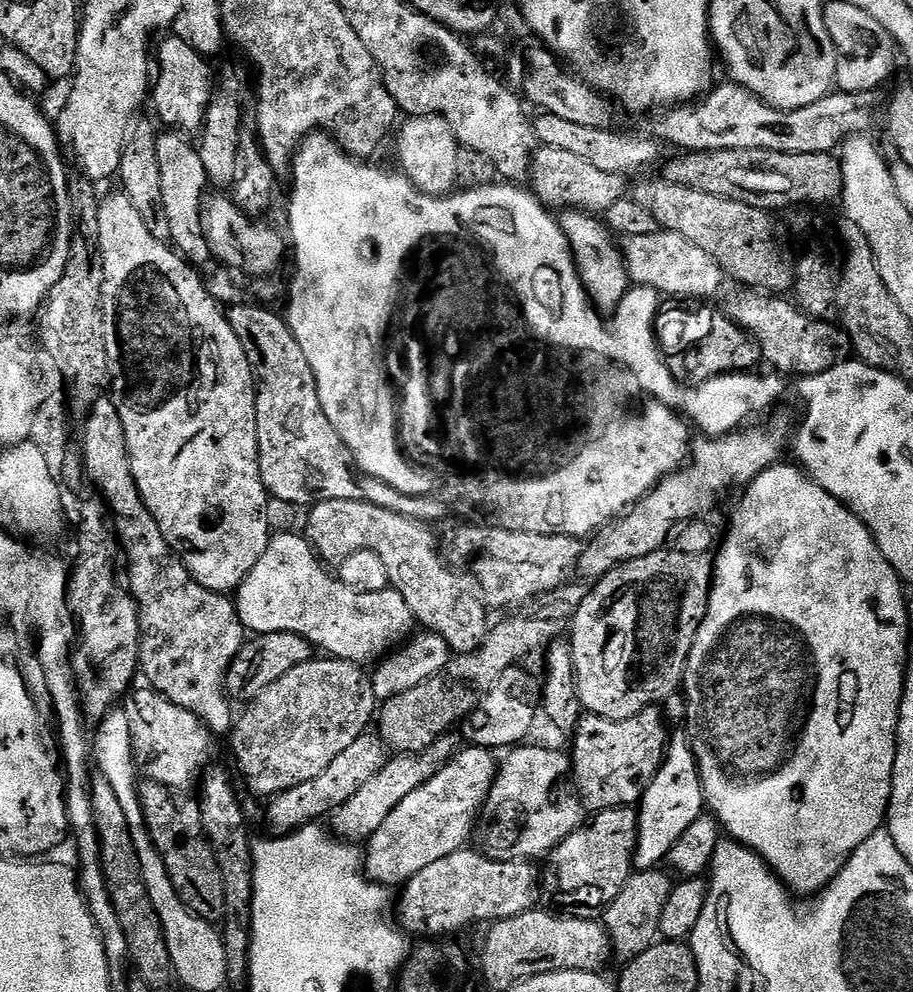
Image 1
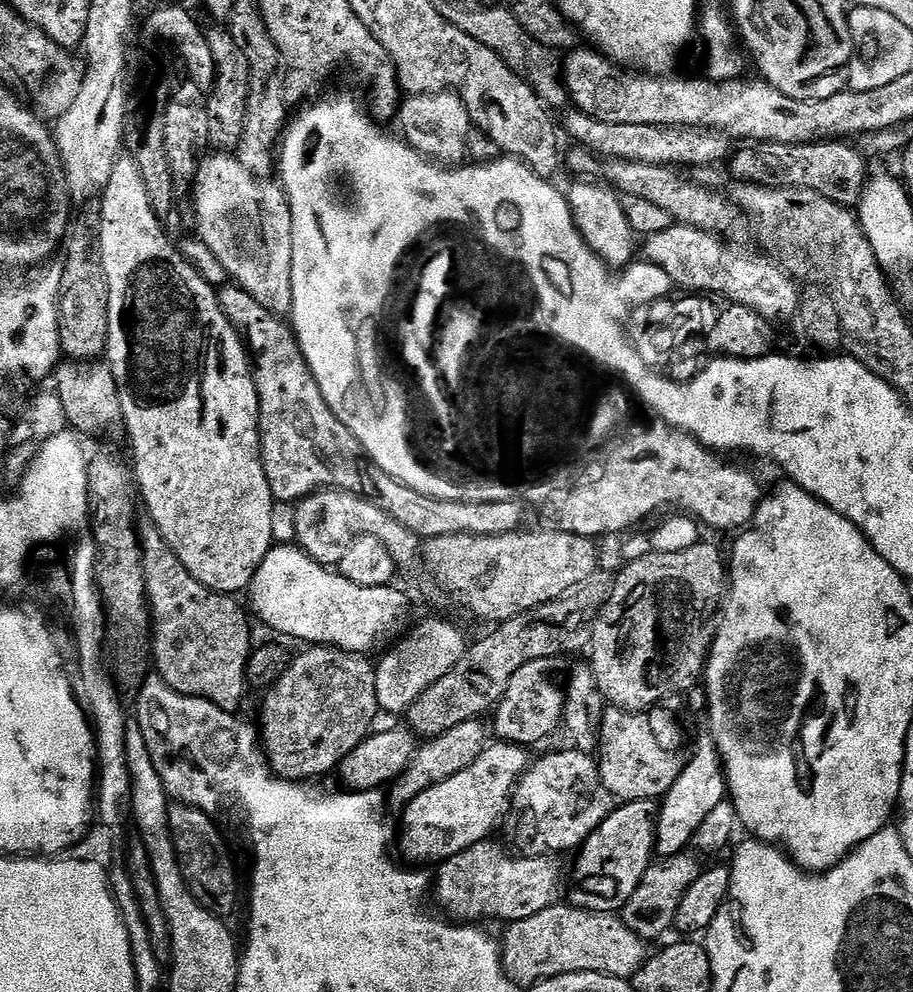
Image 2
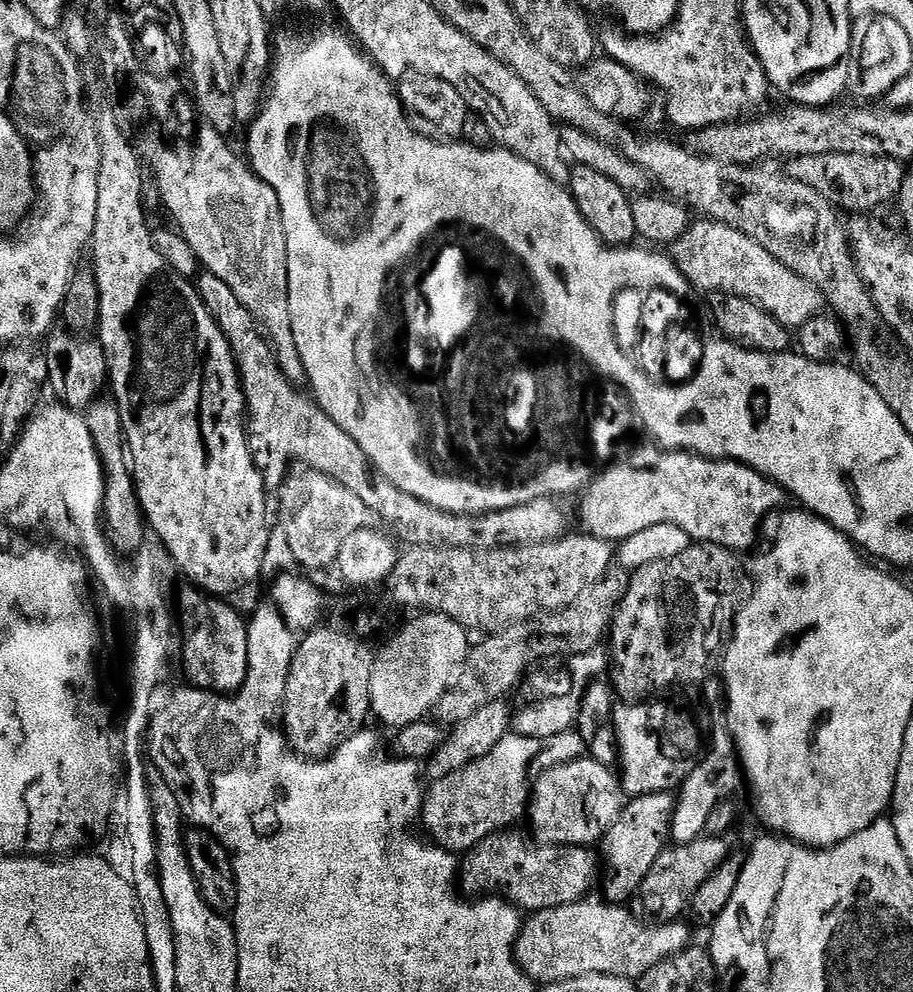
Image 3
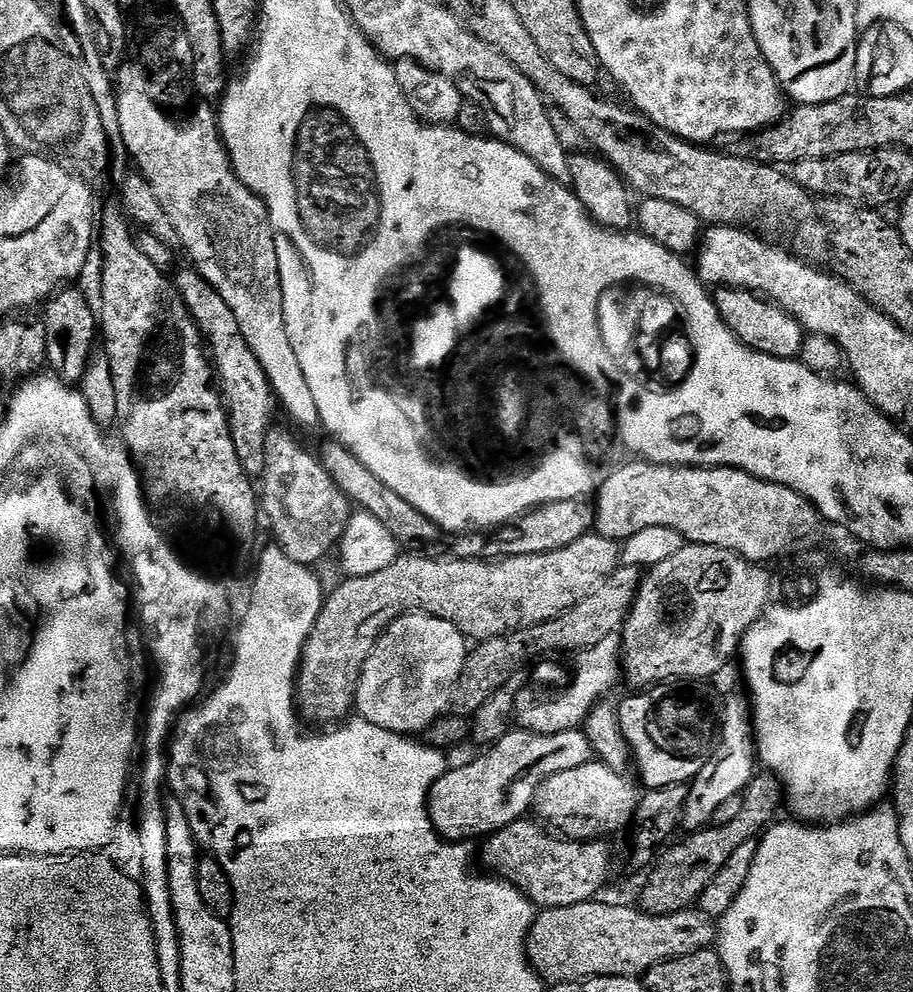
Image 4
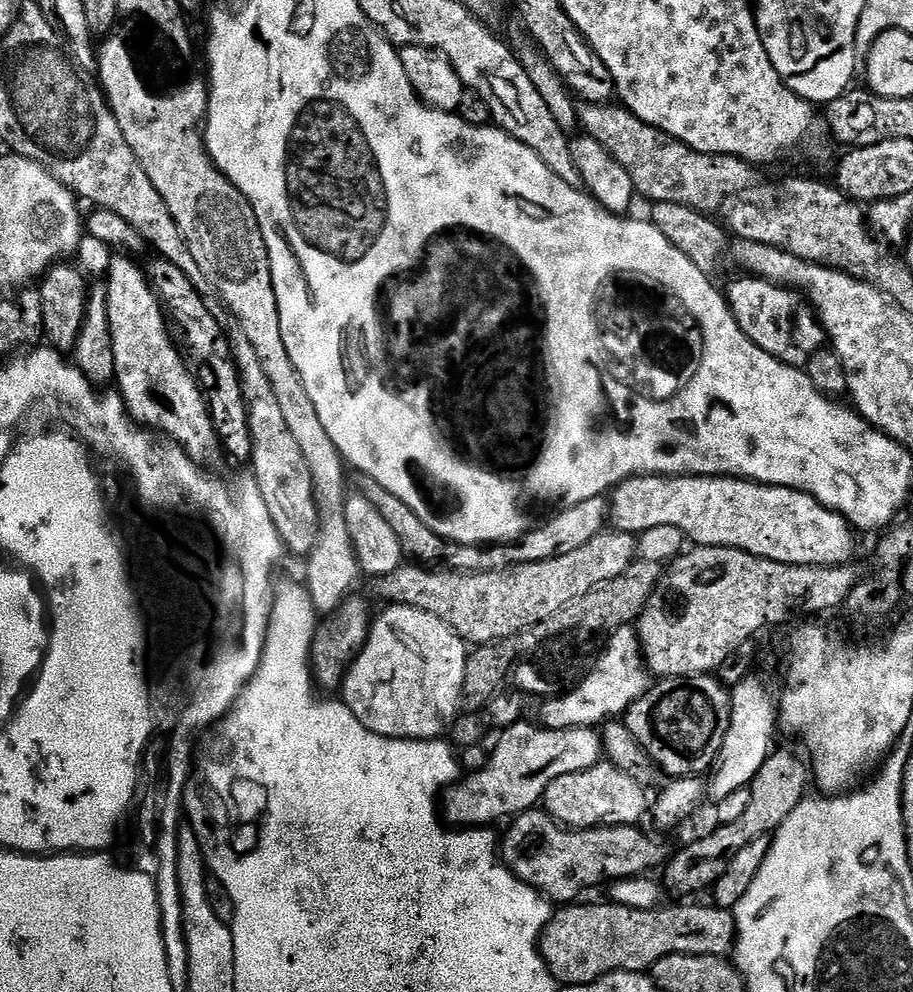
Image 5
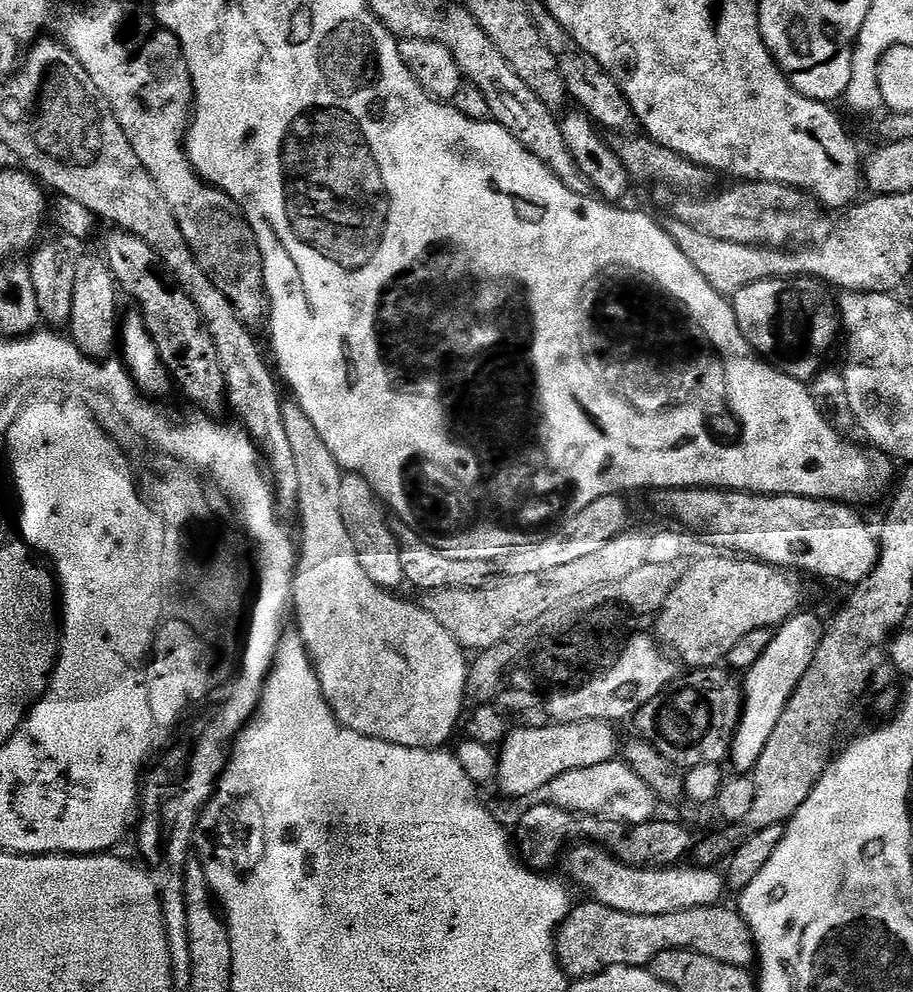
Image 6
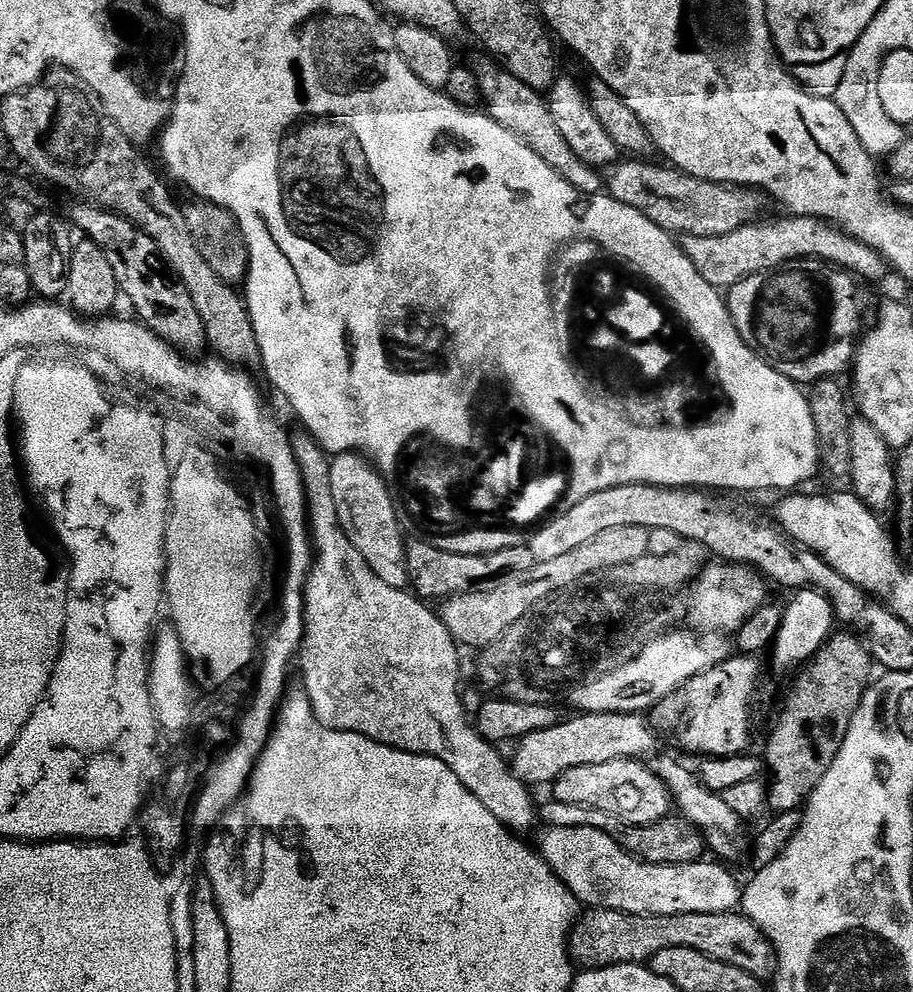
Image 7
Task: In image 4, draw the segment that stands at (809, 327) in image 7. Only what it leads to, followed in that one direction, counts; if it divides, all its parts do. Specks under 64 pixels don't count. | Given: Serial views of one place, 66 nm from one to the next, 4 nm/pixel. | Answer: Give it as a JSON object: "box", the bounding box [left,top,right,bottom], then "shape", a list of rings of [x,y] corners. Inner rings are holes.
{"box":[714,287,806,360],"shape":[[[717,287],[714,299],[718,314],[724,319],[726,326],[747,348],[783,360],[795,360],[799,357],[806,329],[786,310],[757,293],[747,292],[744,288]]]}

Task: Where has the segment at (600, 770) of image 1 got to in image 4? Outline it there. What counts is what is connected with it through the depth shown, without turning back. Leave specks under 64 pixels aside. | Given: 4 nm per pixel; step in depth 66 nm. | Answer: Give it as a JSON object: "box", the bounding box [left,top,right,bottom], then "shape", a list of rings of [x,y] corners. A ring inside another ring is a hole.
{"box":[619,686,702,789],"shape":[[[653,686],[639,694],[628,694],[624,701],[619,701],[620,725],[622,734],[634,761],[635,771],[640,771],[640,780],[645,789],[665,788],[675,784],[687,785],[702,770],[700,760],[696,756],[680,756],[680,752],[672,752],[664,740],[660,740],[660,728],[656,728],[656,720],[652,720],[652,700],[664,700],[668,696],[668,686]]]}

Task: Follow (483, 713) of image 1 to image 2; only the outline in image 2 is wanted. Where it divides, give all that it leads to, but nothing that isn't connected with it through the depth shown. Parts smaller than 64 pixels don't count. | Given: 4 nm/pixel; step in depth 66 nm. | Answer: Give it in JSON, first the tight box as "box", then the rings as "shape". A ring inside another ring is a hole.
{"box":[490,663,564,746],"shape":[[[530,663],[522,666],[510,678],[508,691],[494,708],[496,717],[490,724],[491,731],[496,731],[501,741],[509,744],[529,746],[544,740],[555,728],[559,729],[564,714],[564,692],[556,689],[550,681],[544,680],[540,672],[536,672],[537,665]]]}

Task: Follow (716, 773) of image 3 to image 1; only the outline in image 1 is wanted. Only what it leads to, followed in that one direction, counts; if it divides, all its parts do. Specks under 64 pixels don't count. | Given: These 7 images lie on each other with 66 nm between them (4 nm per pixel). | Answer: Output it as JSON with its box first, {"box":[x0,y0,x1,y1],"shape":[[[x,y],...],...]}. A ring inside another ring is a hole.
{"box":[635,731,706,870],"shape":[[[687,731],[672,732],[670,743],[666,749],[664,764],[658,770],[652,785],[644,792],[644,799],[639,801],[638,815],[640,817],[640,835],[636,838],[635,867],[640,870],[652,870],[663,865],[668,858],[668,852],[690,830],[690,826],[705,811],[706,795],[704,783],[700,777],[700,765],[696,761],[696,754],[692,750],[690,736]]]}

